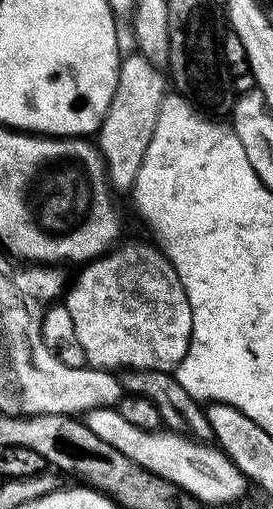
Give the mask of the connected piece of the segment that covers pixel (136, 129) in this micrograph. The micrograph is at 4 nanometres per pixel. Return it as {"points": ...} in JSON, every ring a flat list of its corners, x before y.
{"points":[[126,55,122,59,117,89,111,98,109,112,99,129,101,154,118,189,132,189,136,185,143,158,147,154,147,146,151,146,153,141,155,126,159,122,159,114,167,95,164,74,149,61,148,55,136,55]]}

